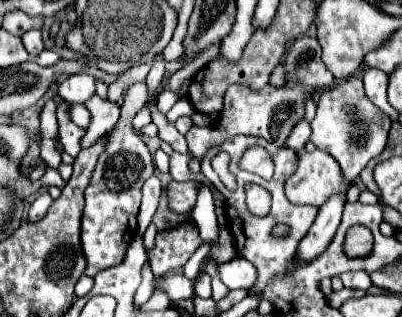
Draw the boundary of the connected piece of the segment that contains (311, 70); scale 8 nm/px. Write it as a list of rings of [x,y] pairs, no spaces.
[[[299,37],[291,47],[287,49],[283,57],[283,69],[287,75],[287,83],[281,87],[265,85],[263,89],[255,91],[251,87],[245,87],[241,83],[235,83],[225,93],[225,107],[219,115],[219,119],[209,127],[209,131],[193,131],[193,135],[187,135],[189,153],[173,153],[171,155],[171,177],[175,181],[201,181],[209,185],[209,179],[201,173],[189,171],[189,159],[203,159],[205,153],[211,147],[221,145],[225,139],[233,135],[253,135],[263,137],[265,141],[285,147],[285,139],[289,137],[289,131],[305,117],[305,101],[307,97],[315,97],[315,93],[321,93],[329,87],[335,87],[335,77],[327,71],[327,67],[321,61],[321,45],[317,43],[317,37]]]

